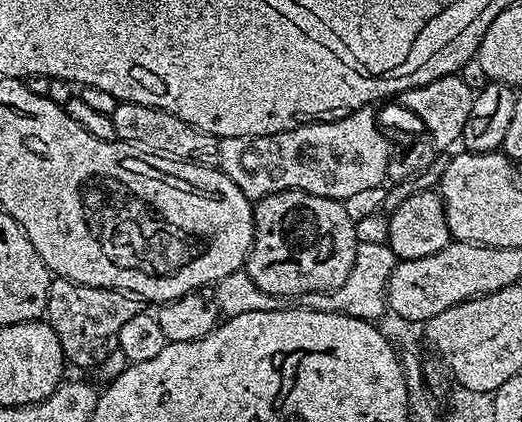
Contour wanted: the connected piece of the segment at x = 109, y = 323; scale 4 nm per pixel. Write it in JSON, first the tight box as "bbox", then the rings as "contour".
{"bbox":[45,276,144,366],"contour":[[[55,276],[49,288],[45,318],[57,332],[61,352],[70,365],[72,362],[75,366],[99,366],[111,353],[114,355],[118,351],[121,327],[132,316],[140,314],[144,306],[144,299],[134,294],[77,284],[68,278]]]}

